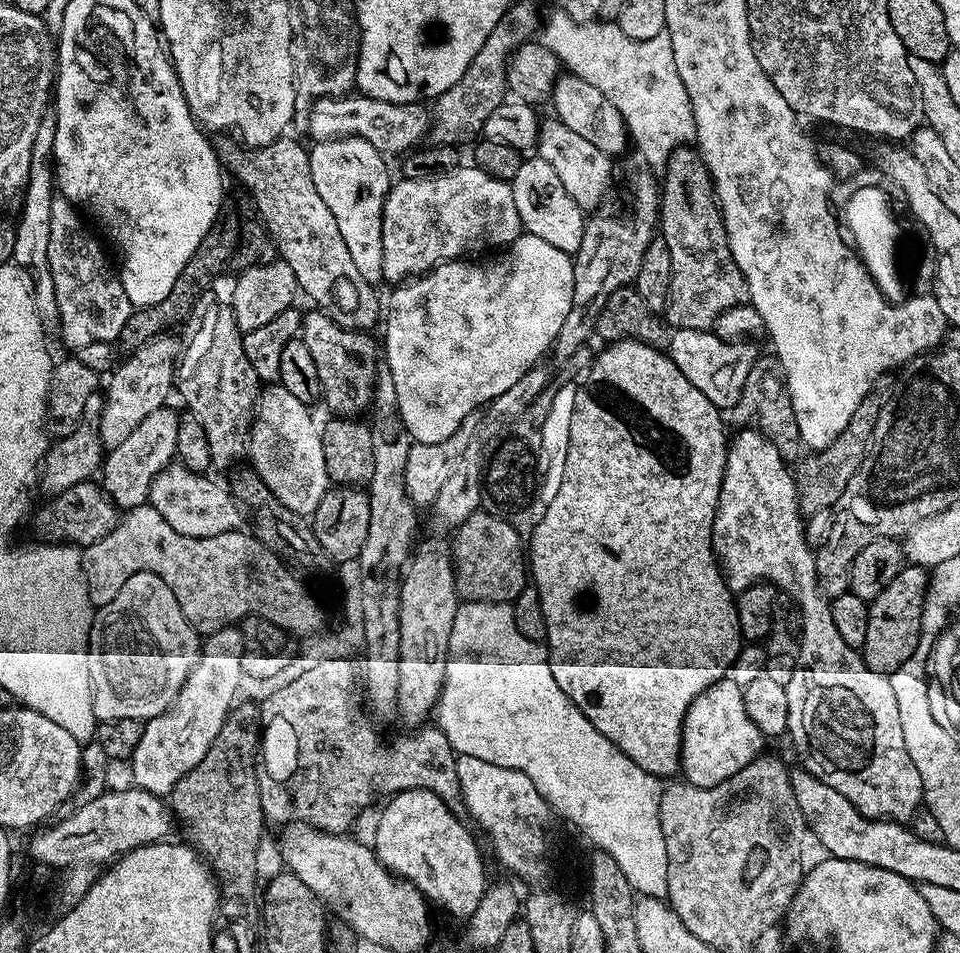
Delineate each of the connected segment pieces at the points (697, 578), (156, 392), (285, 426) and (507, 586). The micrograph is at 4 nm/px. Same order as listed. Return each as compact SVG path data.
M638 339L617 340L601 348L592 361L590 379L598 387L608 388L608 392L580 390L577 394L570 426L565 476L557 497L539 513L540 521L532 532L530 580L536 583L534 592L542 602L542 614L546 614L546 647L554 682L558 682L566 698L570 698L570 702L574 702L574 706L578 706L578 710L582 710L582 714L594 722L594 730L598 730L598 734L606 734L606 738L610 738L610 742L614 742L614 746L618 746L626 758L642 766L642 770L657 778L665 778L680 772L680 735L689 706L694 698L698 698L698 694L729 675L742 647L734 594L724 579L716 553L712 551L712 523L716 517L729 441L726 436L724 440L721 409L715 408L710 398L706 398L706 394L702 394L702 390L698 390L698 386L691 384L686 374L674 366L667 351Z
M165 334L155 336L150 342L135 349L129 360L121 359L118 367L111 373L112 381L108 384L108 397L104 400L104 409L98 419L98 431L101 445L105 449L118 446L134 431L134 426L146 418L146 414L154 414L154 410L165 407L169 403L168 391L171 393L176 379L176 361L182 347L181 341Z
M268 386L258 397L258 418L253 419L246 449L250 467L270 486L274 498L284 508L311 517L318 502L328 493L330 481L326 474L326 458L322 454L321 429L312 421L309 405L298 402L290 390Z
M475 512L455 529L451 537L452 568L456 571L456 595L461 601L507 604L525 595L526 544L520 541L520 532L511 519L495 512Z

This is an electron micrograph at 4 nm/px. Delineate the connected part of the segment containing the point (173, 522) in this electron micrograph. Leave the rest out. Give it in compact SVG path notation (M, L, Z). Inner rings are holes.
M173 462L154 478L148 491L148 503L166 518L172 529L178 530L178 534L186 534L186 538L214 538L218 534L237 531L241 527L242 509L231 491L210 477Z

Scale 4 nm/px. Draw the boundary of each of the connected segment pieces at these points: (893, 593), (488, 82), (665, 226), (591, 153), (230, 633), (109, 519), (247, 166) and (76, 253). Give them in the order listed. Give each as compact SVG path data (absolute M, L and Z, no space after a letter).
M908 564L894 578L894 582L890 582L890 586L886 586L886 590L882 590L882 594L878 594L878 598L869 603L866 642L862 655L870 670L885 674L894 673L908 661L910 654L914 654L920 641L922 614L926 607L925 598L929 583L929 569Z
M520 2L513 3L505 16L498 22L498 26L494 26L494 30L490 30L490 38L486 38L486 42L482 42L482 50L478 50L478 54L474 54L474 58L466 66L462 78L458 78L458 82L454 82L454 86L450 86L450 90L439 93L435 97L436 114L434 110L434 119L431 121L430 127L430 140L433 145L463 146L462 144L467 140L475 141L483 133L486 118L490 118L492 111L498 110L498 106L505 103L508 92L507 68L509 60L520 46L531 41L537 35L541 24L542 16L539 16L530 5L520 4Z
M688 146L676 148L672 152L672 157L668 159L667 166L662 169L662 183L659 185L658 232L664 238L666 246L669 247L670 263L673 267L668 305L662 316L673 329L711 329L723 312L739 304L749 303L748 283L742 274L742 270L738 270L738 266L730 254L728 235L724 229L724 219L719 214L708 216L708 200L710 204L708 179L708 169L702 166L699 155L694 154L693 149Z
M549 118L540 125L538 155L550 162L550 166L554 166L554 174L558 174L562 186L566 186L566 194L570 194L570 198L574 198L580 208L591 210L603 202L604 195L612 184L614 160L613 157L602 154L598 146L593 146L592 143L586 142L586 138L574 134L574 130L570 130L560 120Z
M236 626L220 628L203 641L198 662L176 701L162 714L143 721L142 739L130 761L131 783L135 787L161 798L167 797L179 780L206 758L210 742L218 738L218 730L222 730L228 713L237 703L236 691L240 688L240 680L245 679L243 649L242 634Z
M95 479L78 482L78 486L70 486L70 490L43 502L45 504L37 512L35 509L31 513L30 521L32 520L35 539L45 544L66 544L81 550L86 549L94 542L106 538L106 534L116 528L121 517L115 502Z
M227 138L218 144L221 165L240 179L240 184L252 195L256 203L259 223L271 236L279 259L294 270L296 287L313 300L315 307L334 318L343 328L372 330L382 316L382 300L376 297L377 289L358 270L350 249L334 222L326 202L314 190L310 178L309 149L296 140L281 138L261 148L241 146Z
M63 198L53 199L50 206L50 270L54 278L54 294L58 302L60 322L58 333L66 343L77 350L89 346L92 342L115 341L120 335L122 326L126 326L126 318L134 311L130 298L126 298L126 290L114 264L104 257L100 244L80 225L81 213L76 205Z

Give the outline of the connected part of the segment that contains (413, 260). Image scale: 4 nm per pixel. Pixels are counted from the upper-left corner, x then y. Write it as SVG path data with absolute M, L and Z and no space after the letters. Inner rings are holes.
M457 166L440 176L414 179L400 178L388 190L382 214L382 270L384 280L407 282L424 275L431 268L448 260L471 257L471 252L484 252L487 248L511 246L522 234L518 206L514 202L514 189L507 180L490 178L475 166Z

